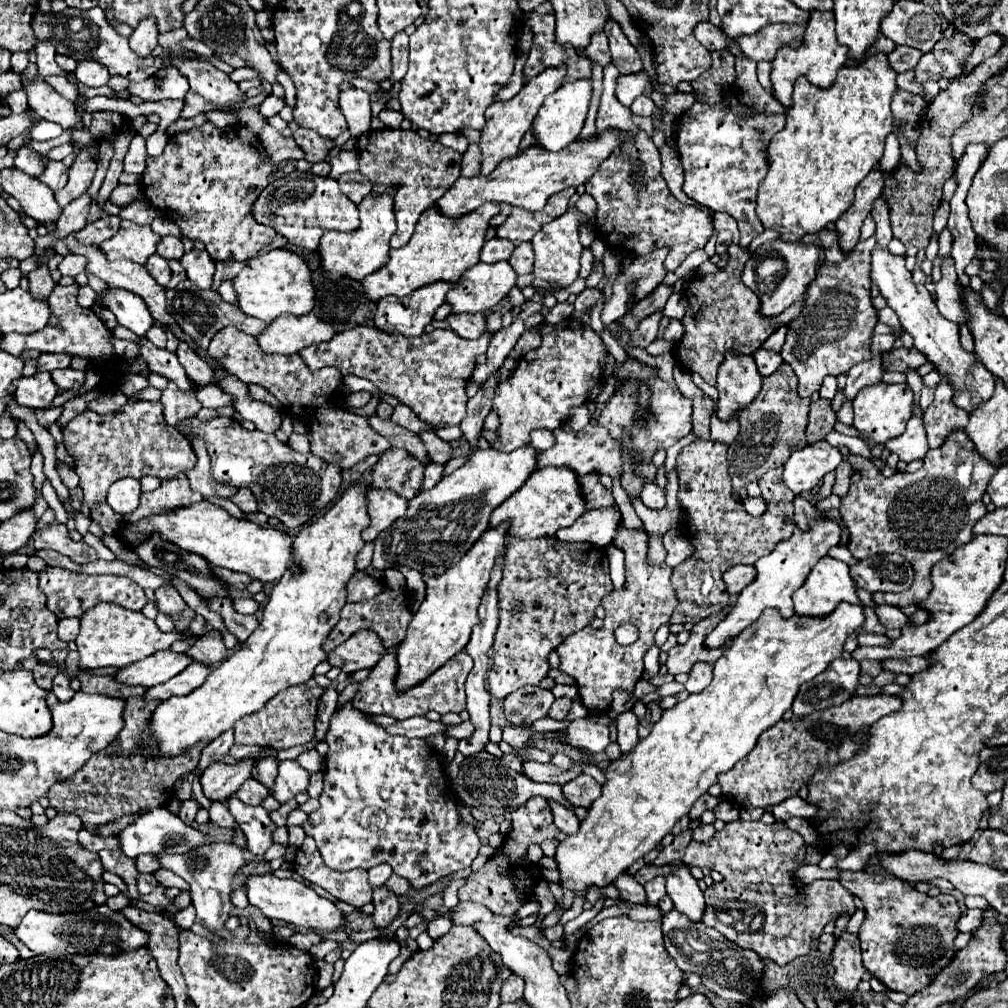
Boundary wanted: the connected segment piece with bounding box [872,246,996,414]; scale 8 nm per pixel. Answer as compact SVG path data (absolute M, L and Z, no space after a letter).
M878 246L878 248L872 252L872 282L878 284L880 294L886 298L888 306L898 314L902 328L914 338L914 348L916 348L920 354L926 356L926 360L934 366L934 370L936 370L942 378L946 378L946 380L950 382L950 386L954 388L954 404L956 404L958 408L962 408L962 410L966 410L968 414L972 414L980 404L984 404L988 398L992 398L994 386L996 386L996 378L984 368L984 364L980 364L980 360L976 358L974 352L966 352L966 350L960 346L960 342L958 342L958 324L946 320L946 318L938 312L938 308L936 308L932 296L930 296L930 292L928 292L924 286L916 286L916 284L912 282L912 274L910 274L908 268L904 266L904 258L892 256L892 254L888 252L888 248L880 248L880 246Z

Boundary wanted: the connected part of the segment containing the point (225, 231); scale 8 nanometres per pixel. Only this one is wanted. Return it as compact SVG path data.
M206 122L170 136L164 152L156 158L148 158L148 166L142 174L142 192L152 206L180 226L186 238L202 240L212 260L246 262L276 238L276 232L270 226L262 226L252 218L252 204L272 176L284 178L290 172L294 172L294 162L274 164L254 130L244 126L216 128Z

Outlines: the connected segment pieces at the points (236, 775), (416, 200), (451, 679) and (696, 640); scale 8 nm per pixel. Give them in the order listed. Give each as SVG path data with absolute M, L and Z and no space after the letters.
M252 758L238 762L234 766L220 764L220 762L210 764L200 776L204 796L208 800L216 800L216 802L228 800L240 788L240 784L250 778L252 766L254 766Z
M370 130L368 134L362 134L356 142L356 152L360 156L360 172L372 182L372 190L376 194L382 194L384 190L388 190L390 186L396 188L394 192L394 214L396 214L396 224L398 230L392 236L392 248L400 248L406 246L406 242L412 238L414 234L414 226L420 218L420 214L424 210L428 210L430 206L436 204L436 200L458 180L460 176L460 162L462 162L462 154L442 146L440 142L432 142L430 138L422 138L418 136L416 130Z
M388 650L386 658L380 658L380 662L370 670L368 678L360 684L352 706L364 714L386 714L396 720L406 720L410 716L426 714L428 710L436 710L440 716L448 712L462 712L466 708L466 694L464 694L464 682L466 676L472 670L472 658L468 658L466 652L458 652L448 664L436 670L430 678L426 678L422 684L406 690L406 692L396 692L394 688L394 678L396 678L396 650Z
M714 614L712 618L706 618L698 624L692 626L690 630L690 638L686 644L678 644L670 650L668 654L668 662L666 662L666 668L670 674L680 674L680 672L690 672L692 666L696 662L710 662L714 664L722 650L704 650L704 638L706 634L720 622L720 614Z

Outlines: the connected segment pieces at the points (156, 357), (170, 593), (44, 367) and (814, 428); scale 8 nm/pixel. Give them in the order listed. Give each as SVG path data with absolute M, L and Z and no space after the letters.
M142 338L138 342L138 346L140 346L140 356L148 362L150 372L156 372L156 374L176 382L176 386L180 390L192 390L192 386L188 386L188 376L184 374L184 368L178 362L176 354L152 346L152 342L148 342L148 338Z
M162 586L156 590L156 600L158 600L158 608L164 614L178 614L182 612L182 608L186 608L182 596L178 594L176 588L172 586Z
M42 354L38 358L38 370L54 372L58 368L68 368L70 362L72 362L72 356L68 356L68 354Z
M816 400L810 404L810 416L808 416L808 428L806 438L808 444L822 440L828 432L832 432L832 426L836 422L836 414L830 408L828 400Z

